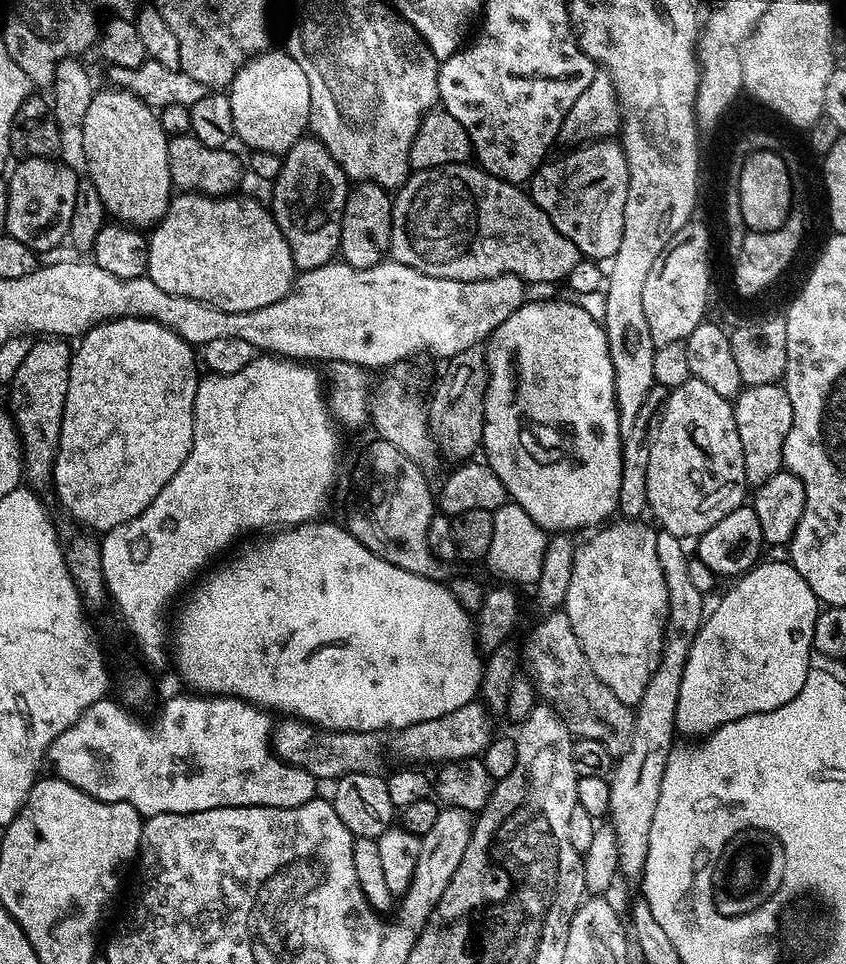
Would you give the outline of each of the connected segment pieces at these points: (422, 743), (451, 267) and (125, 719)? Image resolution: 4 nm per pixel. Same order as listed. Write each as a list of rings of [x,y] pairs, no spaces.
[[[473,702],[466,706],[458,706],[458,710],[450,714],[442,714],[442,718],[430,718],[426,722],[418,722],[399,729],[393,735],[396,737],[392,740],[392,748],[404,762],[470,760],[479,757],[485,746],[493,740],[491,719],[493,720],[493,717],[483,703]]]
[[[471,163],[447,164],[441,168],[425,168],[416,170],[409,175],[406,183],[395,193],[392,201],[392,246],[390,249],[391,259],[397,260],[399,264],[410,266],[419,272],[425,272],[428,276],[437,276],[438,278],[450,278],[451,280],[489,280],[495,276],[518,276],[525,282],[533,280],[536,284],[548,284],[551,280],[563,281],[578,266],[581,260],[581,254],[578,246],[570,242],[556,229],[550,222],[550,218],[541,208],[532,200],[531,195],[523,187],[512,184],[508,180],[499,180],[497,176],[492,176],[479,166],[473,166]]]
[[[188,694],[192,696],[172,696],[160,708],[160,713],[156,716],[153,724],[143,724],[140,720],[135,720],[133,713],[129,711],[123,703],[117,702],[112,698],[105,698],[94,702],[94,706],[90,706],[78,718],[78,722],[74,722],[66,730],[62,730],[62,734],[58,734],[58,738],[54,738],[54,742],[48,748],[46,757],[47,767],[52,767],[51,775],[58,780],[70,782],[70,786],[74,786],[78,790],[82,790],[86,794],[90,794],[94,799],[102,802],[122,802],[134,806],[134,810],[138,810],[141,817],[147,818],[157,816],[158,814],[186,814],[187,812],[201,812],[202,810],[214,810],[215,808],[297,808],[306,802],[317,799],[318,781],[306,770],[302,770],[298,766],[290,766],[286,762],[282,762],[272,753],[272,729],[274,720],[265,709],[248,703],[247,700],[239,700],[236,696],[210,696],[207,694]]]

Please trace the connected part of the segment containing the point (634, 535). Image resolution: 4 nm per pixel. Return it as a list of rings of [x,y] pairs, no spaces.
[[[636,518],[617,521],[617,524],[609,523],[593,531],[593,536],[577,547],[562,610],[570,618],[570,626],[579,638],[594,674],[598,674],[598,678],[618,694],[618,702],[635,706],[642,694],[646,694],[646,682],[650,682],[650,674],[662,650],[668,595],[662,566],[658,566],[657,529],[651,523],[640,524],[644,522]]]

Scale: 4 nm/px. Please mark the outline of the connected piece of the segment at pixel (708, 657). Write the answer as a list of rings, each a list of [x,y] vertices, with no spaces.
[[[772,560],[769,564],[757,563],[756,567],[745,572],[743,576],[735,581],[736,584],[716,604],[716,609],[707,613],[704,625],[700,627],[698,638],[694,638],[694,646],[690,650],[690,658],[686,662],[686,670],[682,674],[682,690],[678,690],[678,706],[676,707],[676,731],[682,737],[696,736],[703,738],[712,732],[719,730],[723,724],[734,724],[744,716],[762,716],[770,710],[778,710],[778,706],[786,706],[802,690],[802,686],[808,683],[810,669],[808,659],[814,656],[812,643],[814,642],[814,622],[820,616],[822,605],[817,600],[814,590],[806,586],[806,578],[794,570],[790,562],[784,564],[780,560]]]

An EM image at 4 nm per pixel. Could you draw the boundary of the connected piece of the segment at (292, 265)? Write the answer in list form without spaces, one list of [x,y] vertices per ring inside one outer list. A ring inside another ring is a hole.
[[[176,194],[169,199],[166,214],[160,220],[160,223],[151,229],[148,236],[148,271],[146,275],[161,290],[166,290],[166,294],[178,294],[186,298],[200,300],[203,304],[210,304],[214,308],[221,308],[227,312],[249,312],[258,310],[262,306],[270,306],[270,302],[278,302],[286,293],[291,292],[294,287],[294,281],[298,275],[298,269],[294,258],[290,254],[290,246],[278,230],[276,220],[273,218],[271,211],[264,208],[256,200],[251,200],[248,196],[241,194],[229,194],[227,196],[205,196],[203,194]]]

